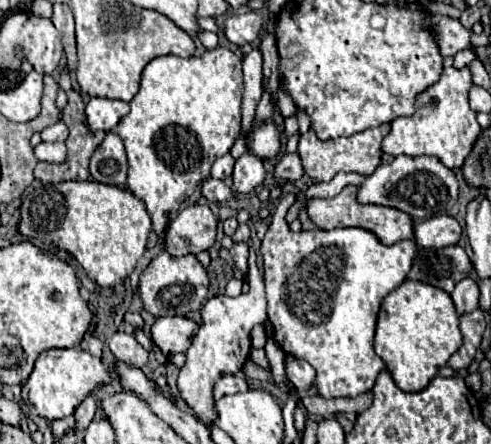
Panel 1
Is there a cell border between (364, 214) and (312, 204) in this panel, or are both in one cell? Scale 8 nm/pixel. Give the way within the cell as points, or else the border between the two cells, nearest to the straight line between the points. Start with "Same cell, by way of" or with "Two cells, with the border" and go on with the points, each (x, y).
Same cell, by way of (347, 221)

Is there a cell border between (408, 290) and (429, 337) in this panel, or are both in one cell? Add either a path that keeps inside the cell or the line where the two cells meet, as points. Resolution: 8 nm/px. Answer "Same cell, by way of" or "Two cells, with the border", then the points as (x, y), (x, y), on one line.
Same cell, by way of (400, 296), (419, 335)

